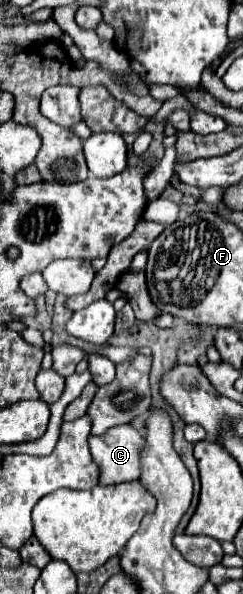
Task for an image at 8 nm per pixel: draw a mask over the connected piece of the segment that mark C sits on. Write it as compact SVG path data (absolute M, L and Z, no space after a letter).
M131 425L109 429L105 437L91 437L89 447L101 469L99 485L129 483L141 477L141 451L145 449L145 439Z

